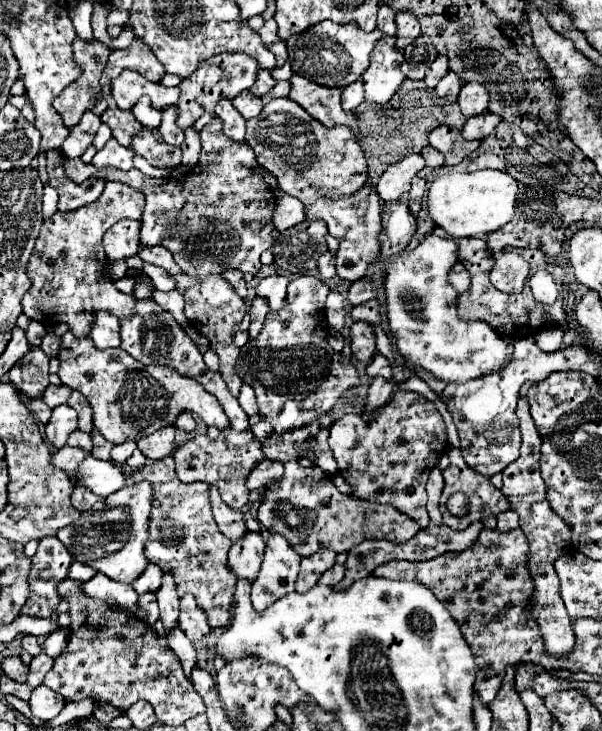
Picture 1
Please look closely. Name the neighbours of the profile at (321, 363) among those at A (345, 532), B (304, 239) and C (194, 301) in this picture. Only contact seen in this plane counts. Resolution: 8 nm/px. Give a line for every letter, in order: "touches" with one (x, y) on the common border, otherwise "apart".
A: touches (301, 425)
B: touches (303, 274)
C: touches (235, 367)

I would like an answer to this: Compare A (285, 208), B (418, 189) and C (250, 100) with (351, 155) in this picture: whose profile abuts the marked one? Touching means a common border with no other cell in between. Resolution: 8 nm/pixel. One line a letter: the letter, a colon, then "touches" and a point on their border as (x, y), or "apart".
A: touches (295, 198)
B: apart
C: touches (259, 113)

